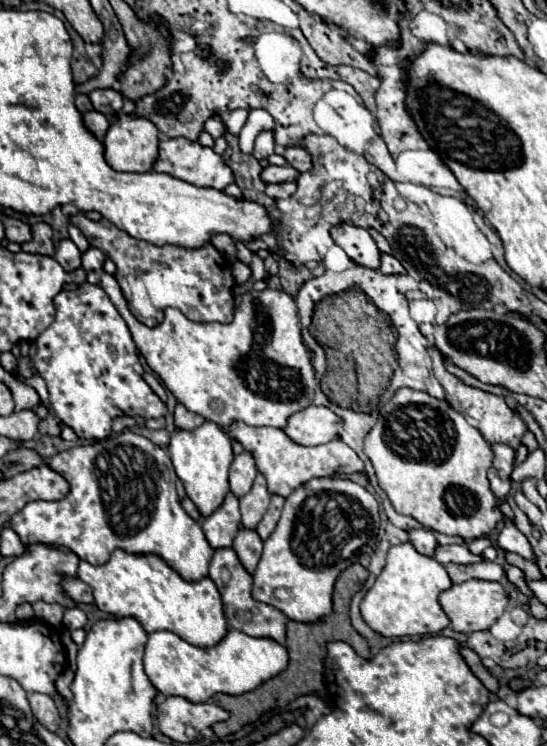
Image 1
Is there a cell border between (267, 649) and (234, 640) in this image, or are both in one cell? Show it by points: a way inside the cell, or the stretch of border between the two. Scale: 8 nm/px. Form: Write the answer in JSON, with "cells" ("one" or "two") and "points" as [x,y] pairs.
{"cells":"one","points":[[267,648]]}

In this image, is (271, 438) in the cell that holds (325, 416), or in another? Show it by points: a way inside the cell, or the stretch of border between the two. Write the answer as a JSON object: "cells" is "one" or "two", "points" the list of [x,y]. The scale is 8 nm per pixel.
{"cells":"two","points":[[282,428],[285,435],[291,441],[297,443],[297,445],[317,446],[338,438]]}

